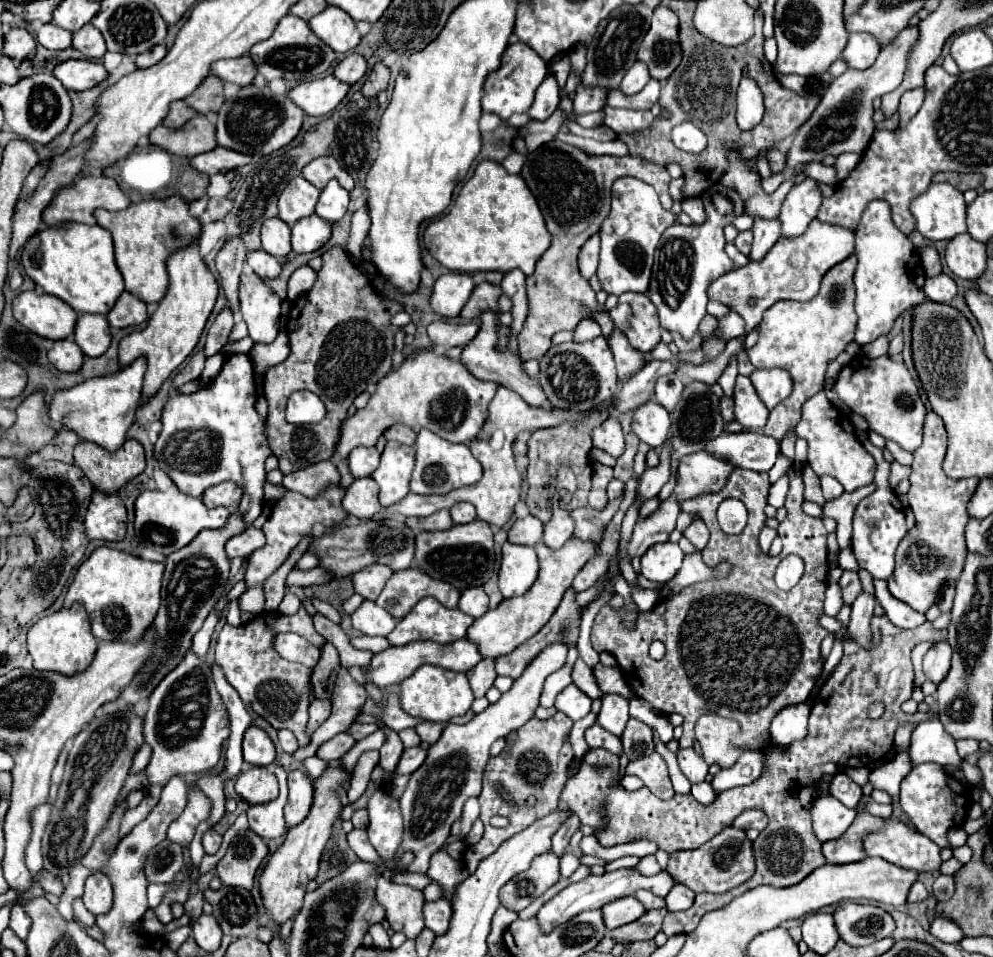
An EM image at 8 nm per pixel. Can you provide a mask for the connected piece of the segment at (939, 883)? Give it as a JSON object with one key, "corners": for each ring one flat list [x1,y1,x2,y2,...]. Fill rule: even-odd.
{"corners":[[940,875,934,881,934,897,938,901,946,901,954,895,954,879,950,875]]}

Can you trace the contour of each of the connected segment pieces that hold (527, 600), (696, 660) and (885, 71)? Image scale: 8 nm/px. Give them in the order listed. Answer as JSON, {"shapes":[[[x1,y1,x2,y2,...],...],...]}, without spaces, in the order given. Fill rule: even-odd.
{"shapes":[[[570,539,570,543,566,543,566,547,562,547,558,551,550,551,546,545,540,543,540,545,536,545,536,553,538,553,538,561,540,561,540,575,534,581,534,585,520,597,504,599,496,609,490,609,486,615,476,619,466,633,466,639,478,645,478,651,484,659,498,659,500,655,514,651,520,643,530,639,544,623,548,623,548,619,556,611,564,591,572,585,576,573,596,553,596,549,590,543]],[[736,467,728,475,728,481,720,491,702,493,682,503,682,509,688,513,698,513,698,517,706,523,710,531,710,541,702,549,704,561,708,565,716,565,718,561,726,559,734,565,732,573,722,581,704,581,704,583,694,583,690,587,684,587,678,595,660,599,650,611,638,609,632,629,624,627,624,619,622,619,626,613,624,607,612,609,610,605,604,605,594,619,594,627,590,635,592,647,596,651,606,651,616,657,618,667,622,669,624,679,630,683,630,689,634,691,634,695,648,701,660,713,680,713,684,717,684,735,678,741,680,749,690,747,694,743,694,723,704,713,716,713,720,717,738,721,742,727,738,743,754,743,754,739,760,733,768,731,770,721,782,707,806,701,816,679,822,673,820,643,828,635,828,631,818,623,818,619,820,615,824,615,824,593,828,587,828,569,830,569,828,549,826,549,828,533,822,525,822,519,808,517,800,509,804,501,800,471,790,469,788,477,790,477,790,489,788,489,788,499,786,499,788,517,780,523,780,529,778,529,778,535,784,543,784,549,780,555,776,557,764,555,758,544,758,536,768,519,764,513,768,501,768,489,770,489,768,473,756,473,756,471],[728,497,740,499,748,509,748,525,744,527,740,535,724,533,716,521,716,509],[786,555,802,557,806,569,796,587,792,587,790,591,780,591,774,583,774,571,778,563,782,561,782,557],[654,639,666,645,666,655,660,661,652,659,648,653,650,643]],[[910,25,902,29,890,43,886,43,868,69,848,69,840,77,836,77,828,89,824,91,818,107,810,115,810,119,798,127,794,133,792,145,786,153,786,171,784,175,790,175,798,163,810,163,810,161,822,161,824,155,840,155,844,151,862,153,872,139,874,133,874,107,872,101,876,97,882,97,884,93,894,91,904,77,906,61,914,45,918,43,920,31,916,25]]]}

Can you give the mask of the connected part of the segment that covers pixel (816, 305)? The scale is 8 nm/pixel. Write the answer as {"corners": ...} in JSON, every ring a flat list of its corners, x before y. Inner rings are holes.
{"corners":[[852,253,846,261,834,265,822,279,820,293,810,301,778,301,774,303,760,323,758,343,748,349,748,359,754,367,782,367,792,377,790,397,770,411,768,423,762,429,766,435,782,439,784,433,796,427,800,409,806,399,824,389,824,373,830,359,840,355,844,347,854,339,857,314,854,307,855,287,852,275,856,269,856,255]]}

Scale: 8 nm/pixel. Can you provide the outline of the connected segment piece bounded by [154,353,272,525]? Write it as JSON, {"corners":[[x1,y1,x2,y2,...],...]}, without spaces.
{"corners":[[234,353,226,359,222,365,220,373,200,391,190,393,190,395,170,395,162,409,162,431,158,435,158,441,154,445,154,457,158,459,158,465,168,477,176,483,180,491,192,497,200,497,208,487,218,485,222,481,234,481,242,487,242,495,238,510,244,515,246,525,252,525,252,521,260,515,262,511,262,485,266,481,266,469,264,461,272,453,270,445,264,435,264,423,266,419,258,417,256,409,256,387,254,387,254,367,248,355,244,353]]}

